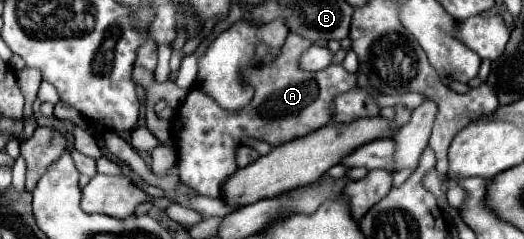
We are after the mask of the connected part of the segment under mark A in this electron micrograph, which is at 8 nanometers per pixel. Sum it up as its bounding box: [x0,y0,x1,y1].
[174,34,356,198]

